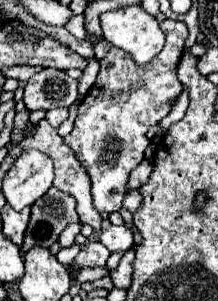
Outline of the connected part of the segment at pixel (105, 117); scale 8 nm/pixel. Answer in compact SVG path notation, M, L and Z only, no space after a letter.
M164 19L160 29L166 35L166 45L150 63L136 65L130 53L118 47L112 47L108 55L100 59L96 83L78 107L72 133L64 137L66 145L74 151L92 181L94 207L100 213L112 213L122 207L128 175L140 165L144 159L144 149L150 143L146 131L170 113L174 101L184 89L176 79L176 65L188 37L188 29L182 21L172 19Z

